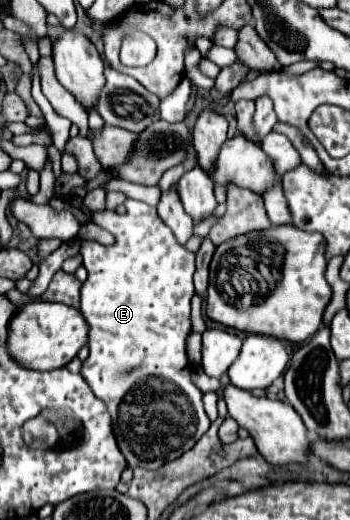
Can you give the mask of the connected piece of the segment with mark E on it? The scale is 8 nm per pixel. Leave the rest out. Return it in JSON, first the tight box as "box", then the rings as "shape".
{"box":[81,200,209,470],"shape":[[[125,200],[125,208],[127,211],[124,214],[118,214],[108,210],[98,211],[92,213],[92,221],[103,229],[107,229],[115,236],[115,244],[113,246],[101,246],[99,242],[91,242],[91,240],[85,240],[83,246],[81,246],[81,256],[83,256],[83,266],[87,268],[89,276],[81,288],[81,312],[85,316],[85,320],[89,322],[91,330],[89,330],[89,358],[83,362],[83,368],[81,368],[81,376],[87,380],[87,384],[91,386],[93,394],[97,398],[101,398],[111,414],[111,420],[113,420],[113,432],[115,432],[115,438],[117,438],[117,444],[119,444],[119,450],[121,454],[125,456],[127,464],[131,468],[147,468],[147,470],[159,470],[163,464],[183,456],[187,450],[191,450],[197,440],[209,430],[209,418],[203,410],[203,402],[201,402],[201,390],[193,384],[191,376],[189,376],[189,360],[187,360],[187,354],[185,354],[185,342],[187,342],[187,336],[191,334],[191,298],[195,296],[195,290],[193,290],[193,272],[195,272],[195,254],[185,250],[183,246],[179,246],[173,238],[173,234],[169,232],[169,228],[161,222],[157,210],[153,206],[147,206],[143,202],[137,202],[137,200]]]}

